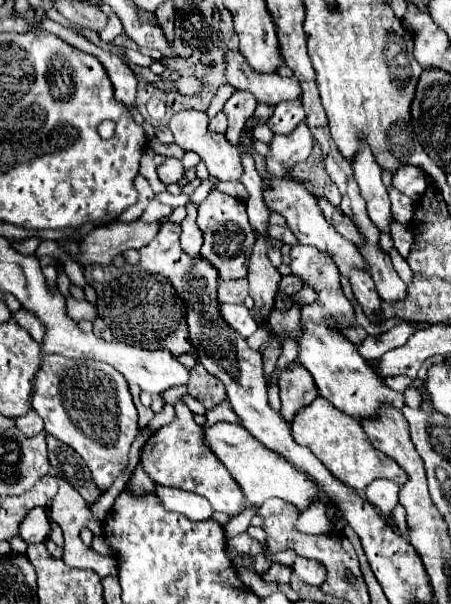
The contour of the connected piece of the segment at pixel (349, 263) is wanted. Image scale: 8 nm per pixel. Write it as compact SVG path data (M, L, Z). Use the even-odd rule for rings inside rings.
M271 179L271 183L273 183L273 187L263 193L265 203L269 205L271 211L277 211L277 213L281 213L281 215L287 219L287 225L289 225L289 229L293 231L293 235L297 237L299 243L303 243L303 245L313 245L313 247L317 247L319 251L327 253L327 255L335 261L335 265L339 267L339 273L341 273L343 277L349 277L349 273L351 273L353 267L367 271L367 263L365 263L365 259L361 257L361 253L357 251L357 247L355 247L351 241L347 241L343 235L339 235L339 233L323 219L323 213L321 213L317 201L313 199L313 195L311 195L303 185L299 185L299 183L291 181L291 179Z

